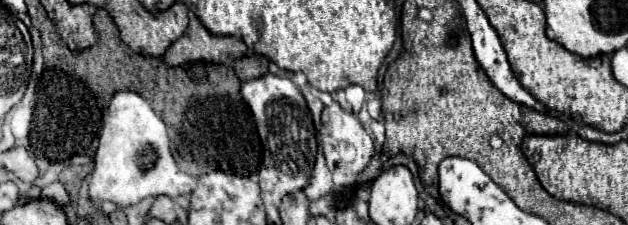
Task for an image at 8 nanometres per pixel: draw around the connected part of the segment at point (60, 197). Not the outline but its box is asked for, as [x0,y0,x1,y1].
[40,182,68,206]

